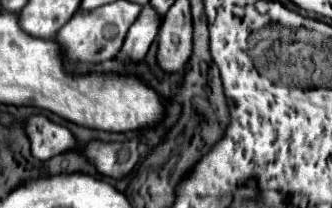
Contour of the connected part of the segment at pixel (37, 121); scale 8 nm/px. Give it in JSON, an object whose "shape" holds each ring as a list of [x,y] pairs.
{"shape":[[[43,115],[29,117],[27,135],[31,139],[33,157],[37,157],[39,161],[47,161],[53,155],[59,155],[59,153],[75,147],[75,139],[73,139],[71,131],[63,125],[51,123]]]}

